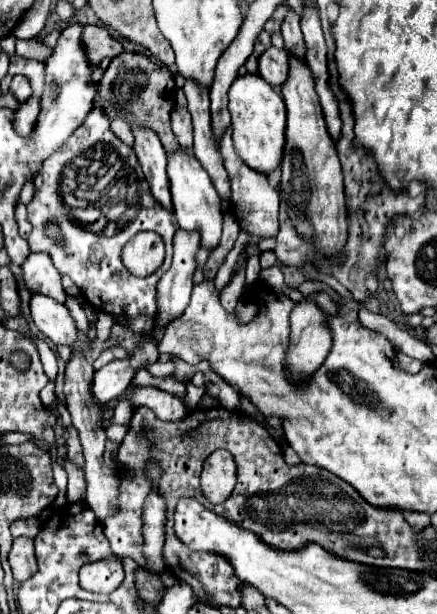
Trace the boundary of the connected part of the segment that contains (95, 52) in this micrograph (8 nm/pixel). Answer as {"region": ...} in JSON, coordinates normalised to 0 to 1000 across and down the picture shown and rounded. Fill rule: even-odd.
{"region":[[[197,42],[188,52],[188,68],[206,104],[229,104],[233,94],[265,94],[284,78],[279,72],[233,42]]]}

